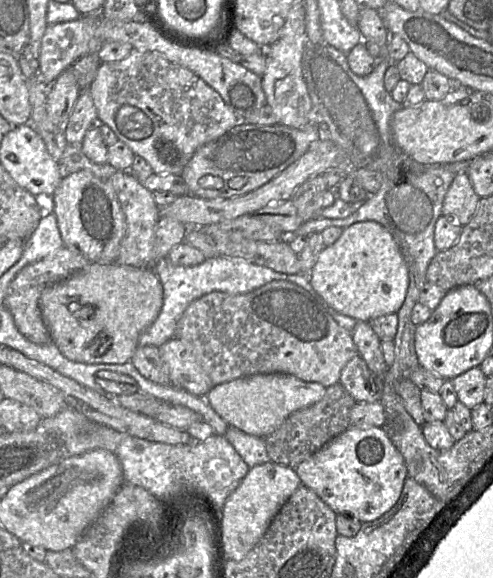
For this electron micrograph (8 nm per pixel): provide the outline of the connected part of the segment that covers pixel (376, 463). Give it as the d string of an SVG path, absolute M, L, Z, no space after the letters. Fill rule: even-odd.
M349 427L329 441L311 457L301 462L295 471L301 484L313 491L336 514L353 515L369 522L389 511L400 498L408 470L402 454L388 438L382 427Z

